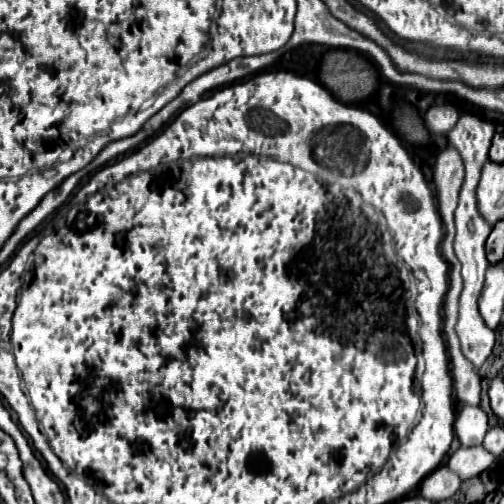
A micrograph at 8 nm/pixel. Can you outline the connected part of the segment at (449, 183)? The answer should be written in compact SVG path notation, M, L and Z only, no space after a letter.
M446 147L436 157L434 185L438 191L440 215L454 215L458 205L458 193L464 181L464 165L454 147Z

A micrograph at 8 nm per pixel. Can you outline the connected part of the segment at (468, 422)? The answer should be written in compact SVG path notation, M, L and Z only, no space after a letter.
M462 407L454 423L454 431L462 447L482 445L482 439L488 431L488 415L480 407Z

